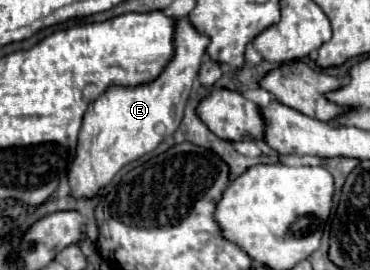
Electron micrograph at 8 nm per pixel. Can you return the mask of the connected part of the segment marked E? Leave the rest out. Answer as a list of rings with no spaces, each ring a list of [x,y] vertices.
[[[175,19],[175,55],[163,73],[141,87],[109,87],[93,105],[91,113],[85,113],[83,125],[79,131],[77,157],[69,169],[69,187],[71,197],[89,199],[97,189],[107,187],[121,167],[127,163],[151,153],[165,137],[173,135],[183,119],[183,107],[187,103],[191,85],[197,77],[201,57],[209,39],[199,31],[193,31],[193,25],[185,19]]]

